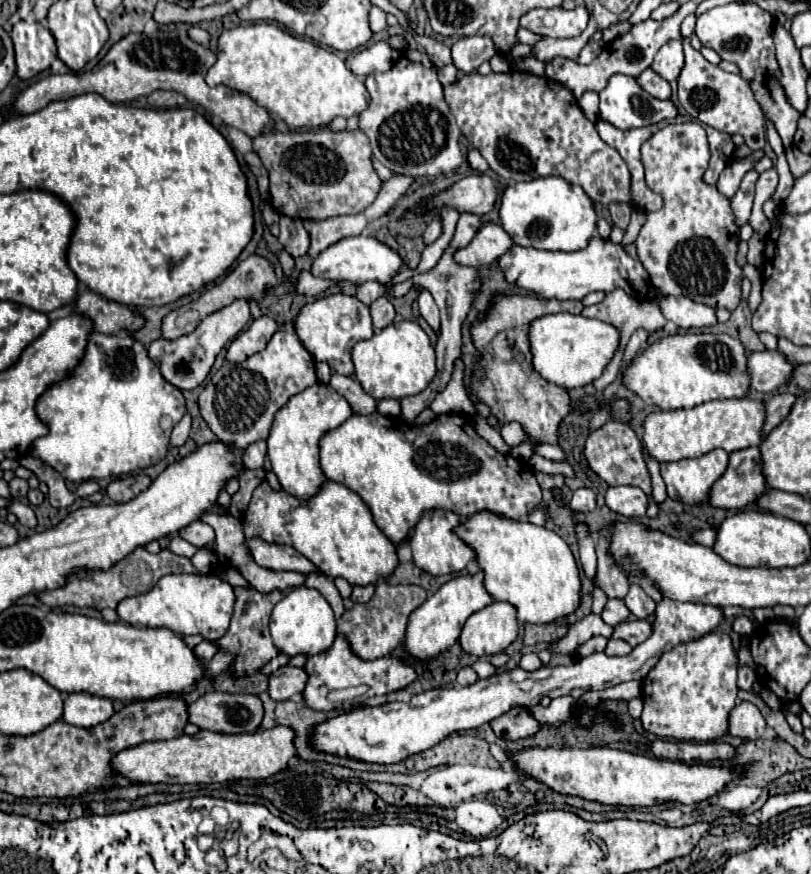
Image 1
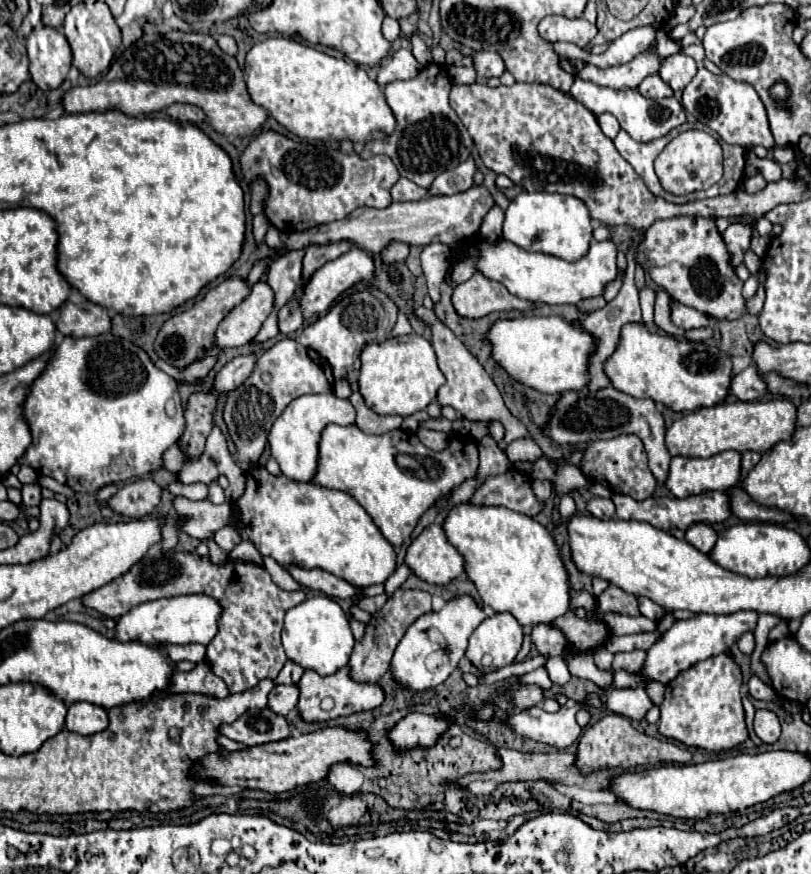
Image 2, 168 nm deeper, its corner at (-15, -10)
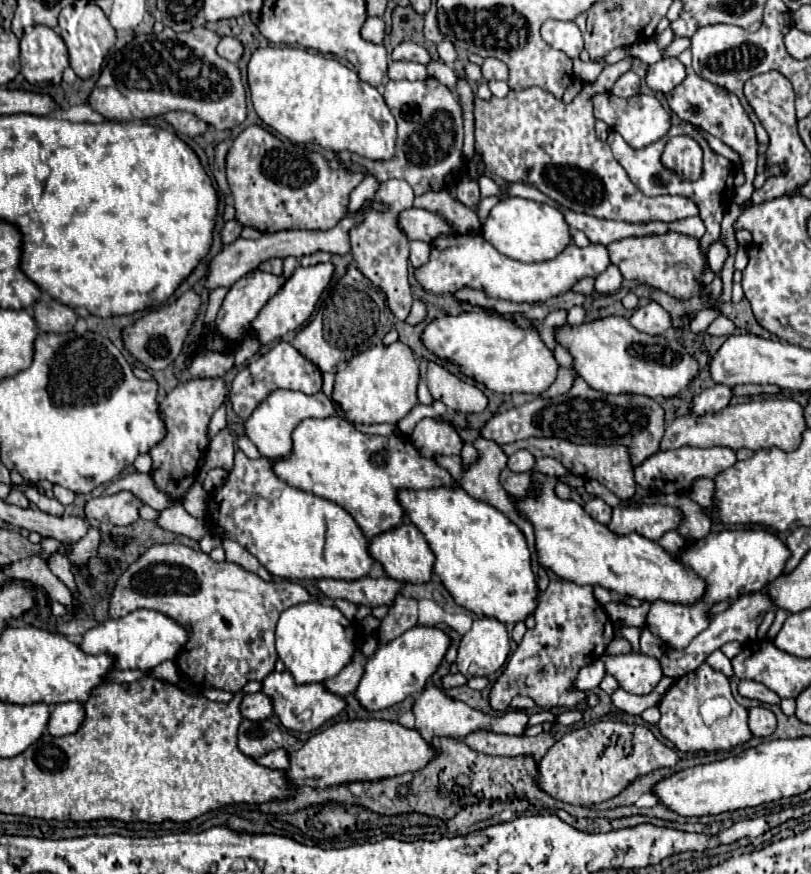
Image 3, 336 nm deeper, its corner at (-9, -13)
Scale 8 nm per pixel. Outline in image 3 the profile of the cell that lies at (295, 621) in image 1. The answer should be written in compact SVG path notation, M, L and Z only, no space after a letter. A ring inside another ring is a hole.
M305 602L287 608L277 622L275 638L277 654L297 684L325 682L337 676L349 664L357 648L355 626L335 606L321 602Z

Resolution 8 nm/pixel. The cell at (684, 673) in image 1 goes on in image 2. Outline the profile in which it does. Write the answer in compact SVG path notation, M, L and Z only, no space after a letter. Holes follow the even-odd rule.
M727 653L699 661L697 665L679 673L675 681L665 687L665 699L659 707L659 733L687 747L699 747L707 751L727 751L747 741L749 731L745 725L745 711L739 693L741 681L741 669Z

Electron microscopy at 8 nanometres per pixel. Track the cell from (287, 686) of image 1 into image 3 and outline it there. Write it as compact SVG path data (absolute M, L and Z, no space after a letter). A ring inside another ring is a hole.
M265 692L247 694L241 702L241 712L249 720L265 720L273 714L273 700Z

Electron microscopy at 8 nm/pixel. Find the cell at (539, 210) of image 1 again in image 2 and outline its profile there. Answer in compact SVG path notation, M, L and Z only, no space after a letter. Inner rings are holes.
M519 193L515 199L511 199L505 221L503 221L503 239L519 245L527 251L547 253L553 257L561 257L565 261L577 261L581 259L591 243L591 217L585 207L575 197L559 195L559 193Z

